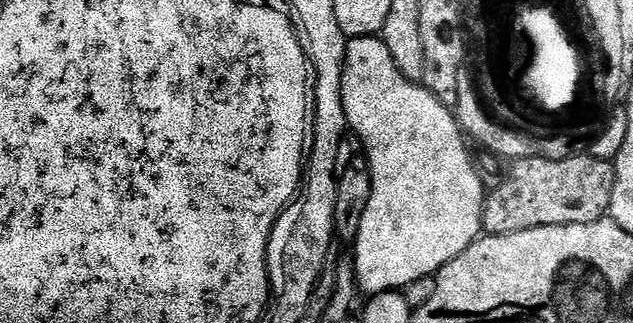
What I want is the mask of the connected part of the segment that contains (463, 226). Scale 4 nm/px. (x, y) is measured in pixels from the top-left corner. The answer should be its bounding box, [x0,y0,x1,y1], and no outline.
[342,35,486,296]

